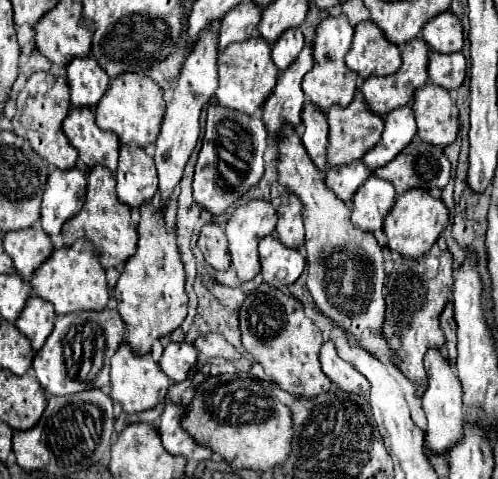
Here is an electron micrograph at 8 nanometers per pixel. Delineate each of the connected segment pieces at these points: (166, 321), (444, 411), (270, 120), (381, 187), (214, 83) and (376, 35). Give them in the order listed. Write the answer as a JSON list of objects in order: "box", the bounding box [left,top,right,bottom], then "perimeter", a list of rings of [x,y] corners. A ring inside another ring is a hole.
[{"box":[115,203,187,353],"perimeter":[[[145,203],[143,209],[139,209],[139,213],[141,213],[141,221],[137,225],[139,231],[137,251],[123,265],[115,289],[119,303],[117,311],[121,313],[129,329],[125,341],[131,343],[133,351],[149,353],[153,339],[159,339],[175,331],[187,317],[187,295],[185,295],[187,273],[183,269],[177,233],[175,229],[173,231],[167,229],[165,209],[155,207],[153,203]]]},{"box":[423,349,463,453],"perimeter":[[[431,349],[425,355],[425,371],[427,371],[427,391],[423,393],[423,411],[427,415],[427,447],[433,453],[445,453],[449,447],[453,447],[461,437],[461,423],[463,423],[463,385],[459,383],[457,371],[447,363],[447,357],[443,357],[441,349]]]},{"box":[263,47,311,141],"perimeter":[[[305,47],[295,63],[279,77],[277,87],[263,105],[263,123],[273,141],[279,141],[285,127],[297,129],[301,125],[301,109],[305,95],[301,91],[301,79],[311,69],[311,47]]]},{"box":[351,175,395,231],"perimeter":[[[371,175],[363,187],[355,193],[353,199],[353,217],[351,221],[361,231],[377,231],[383,225],[383,217],[391,211],[395,203],[395,189],[385,179]]]},{"box":[155,29,219,205],"perimeter":[[[215,29],[213,31],[205,31],[199,37],[199,43],[195,43],[193,51],[187,55],[183,67],[181,67],[181,75],[177,79],[175,91],[173,91],[173,99],[167,105],[163,123],[161,123],[161,133],[157,137],[157,149],[155,149],[155,167],[159,173],[159,191],[161,191],[161,203],[167,205],[175,185],[181,181],[183,175],[183,167],[189,159],[189,155],[195,149],[197,137],[199,137],[199,117],[201,117],[201,109],[203,105],[209,103],[209,99],[215,95],[217,87],[219,87],[219,79],[217,79],[217,37],[215,37]]]},{"box":[345,21,401,77],"perimeter":[[[361,21],[355,27],[353,45],[345,57],[351,71],[367,77],[393,75],[401,67],[401,53],[395,43],[383,39],[383,31],[371,21]]]}]

